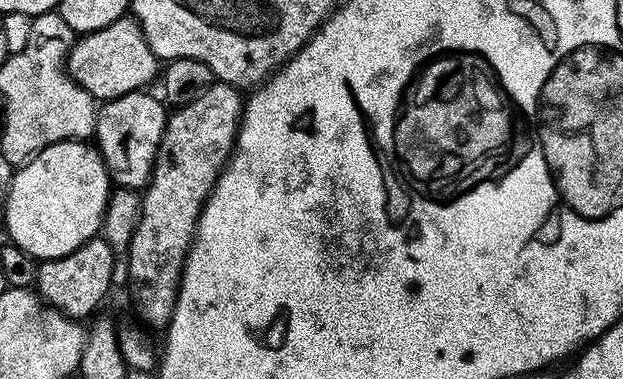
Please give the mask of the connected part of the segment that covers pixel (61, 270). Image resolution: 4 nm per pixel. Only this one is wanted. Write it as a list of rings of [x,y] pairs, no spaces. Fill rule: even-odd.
[[[96,237],[81,245],[73,253],[60,259],[44,259],[38,264],[34,290],[40,299],[58,309],[76,321],[83,321],[86,315],[94,316],[99,302],[107,295],[111,287],[111,278],[115,275],[117,256],[111,246],[101,237]]]

